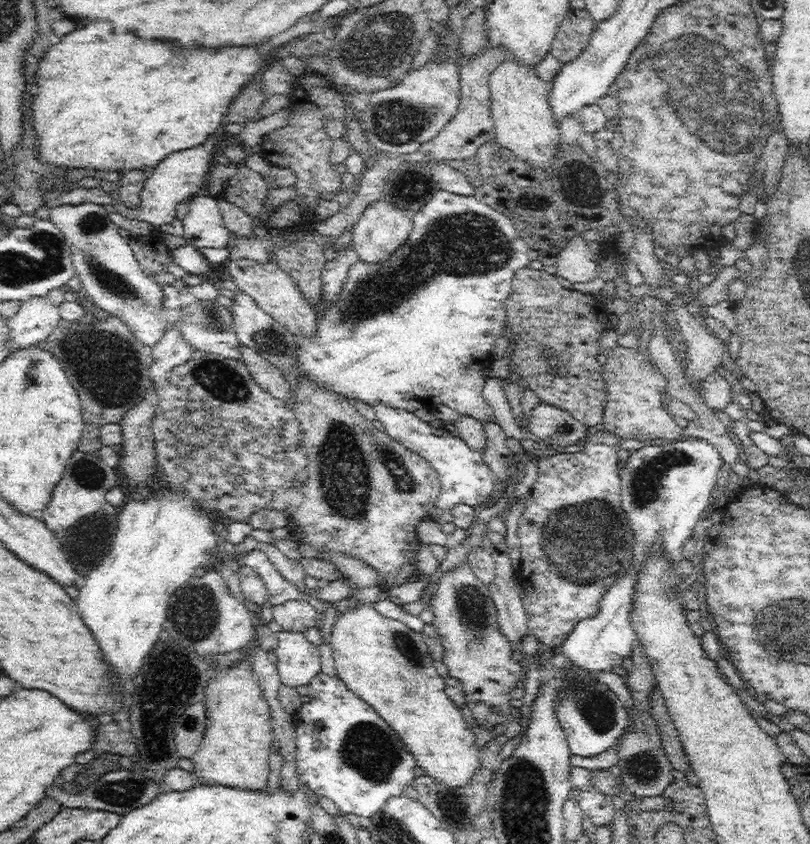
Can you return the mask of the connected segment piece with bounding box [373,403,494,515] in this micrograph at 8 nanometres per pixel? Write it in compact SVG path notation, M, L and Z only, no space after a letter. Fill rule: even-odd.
M378 403L373 406L376 418L386 432L404 447L426 459L431 471L437 474L440 495L435 504L438 511L449 515L453 506L464 503L473 507L480 506L494 491L494 477L483 460L483 452L471 450L459 436L448 434L440 424L422 421L412 411Z

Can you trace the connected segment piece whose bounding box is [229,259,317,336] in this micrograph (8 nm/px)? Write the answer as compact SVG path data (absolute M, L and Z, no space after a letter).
M250 259L230 260L229 272L240 291L248 294L260 309L272 315L282 326L296 336L316 334L317 310L304 298L292 276L284 272L276 262L256 262Z

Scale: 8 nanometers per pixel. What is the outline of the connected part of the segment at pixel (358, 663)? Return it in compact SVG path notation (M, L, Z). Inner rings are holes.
M357 603L354 608L337 613L328 645L333 651L337 676L358 698L376 709L416 757L416 766L425 770L427 779L440 781L440 785L448 788L464 786L471 781L479 767L480 749L476 745L476 736L466 725L456 703L446 694L445 679L438 674L436 661L431 657L421 633L400 620L383 616L370 603Z

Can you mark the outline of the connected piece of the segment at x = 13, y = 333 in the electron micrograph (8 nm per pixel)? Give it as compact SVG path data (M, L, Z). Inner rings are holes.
M34 296L30 298L30 300L24 301L21 303L19 310L19 315L10 317L7 320L9 331L7 341L5 343L8 350L11 352L14 352L16 349L38 344L39 342L42 342L42 340L46 340L46 338L54 332L54 328L62 322L59 307L53 305L46 296Z

